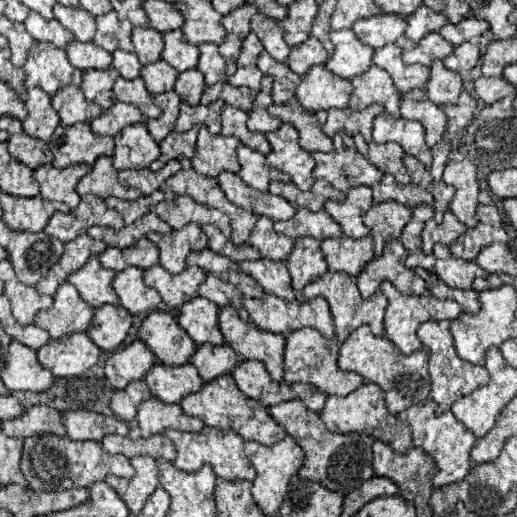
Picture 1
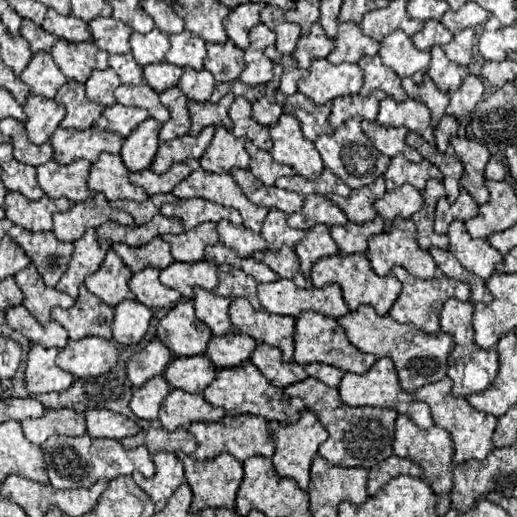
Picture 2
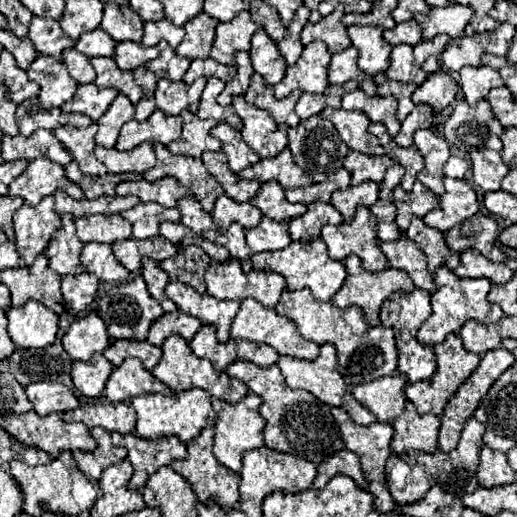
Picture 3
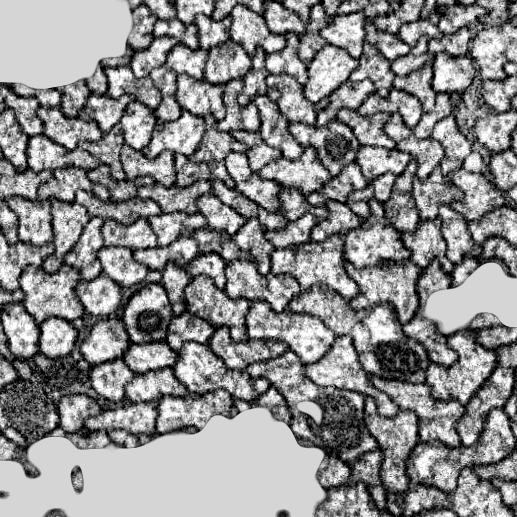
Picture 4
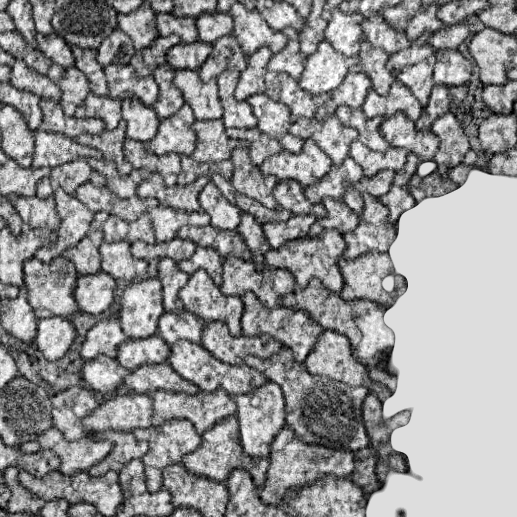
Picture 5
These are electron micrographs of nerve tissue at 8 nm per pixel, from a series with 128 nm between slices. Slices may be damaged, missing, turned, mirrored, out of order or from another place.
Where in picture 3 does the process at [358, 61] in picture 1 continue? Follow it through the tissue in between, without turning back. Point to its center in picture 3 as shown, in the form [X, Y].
[329, 30]

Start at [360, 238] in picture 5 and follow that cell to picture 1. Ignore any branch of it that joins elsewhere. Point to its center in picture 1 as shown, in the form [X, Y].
[392, 264]

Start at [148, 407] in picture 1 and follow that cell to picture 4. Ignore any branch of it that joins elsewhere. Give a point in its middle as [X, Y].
[147, 388]

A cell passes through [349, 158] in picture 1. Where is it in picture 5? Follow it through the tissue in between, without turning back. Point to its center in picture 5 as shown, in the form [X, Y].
[334, 139]

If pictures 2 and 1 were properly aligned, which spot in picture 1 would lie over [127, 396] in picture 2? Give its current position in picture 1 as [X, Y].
[103, 393]

